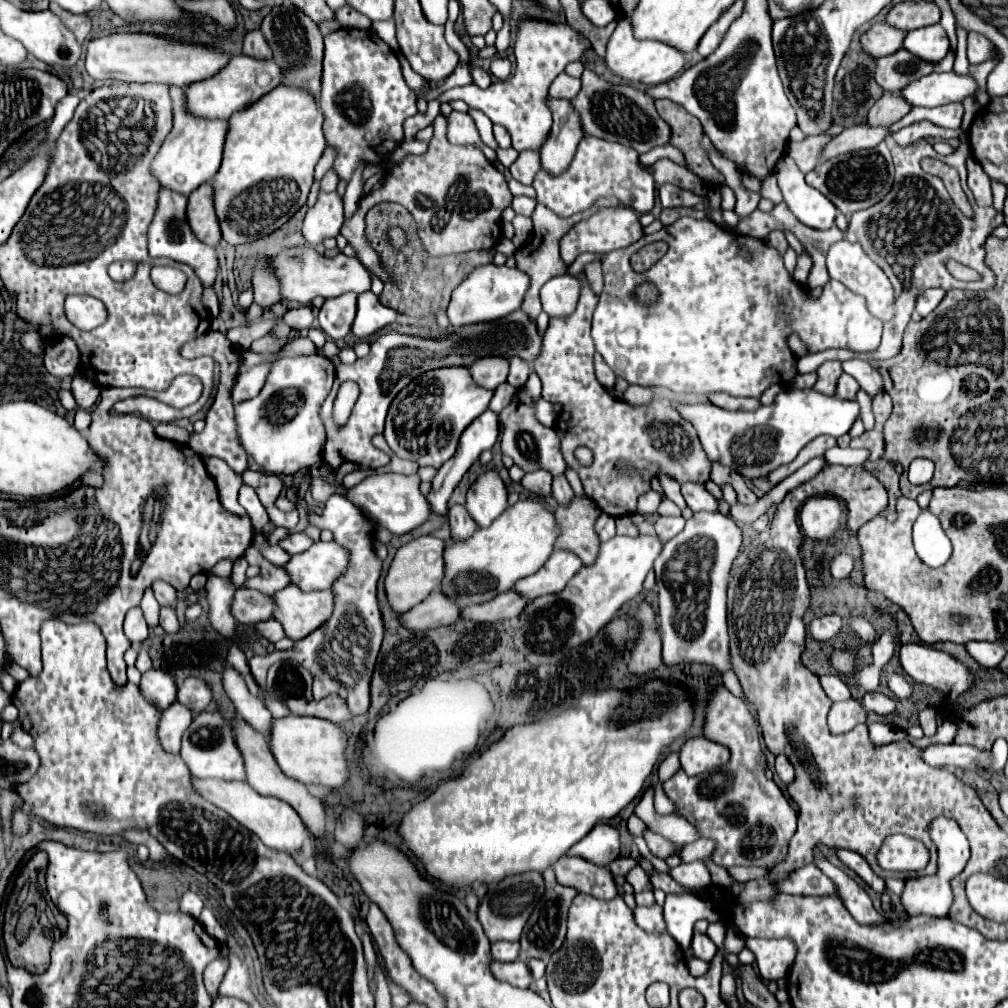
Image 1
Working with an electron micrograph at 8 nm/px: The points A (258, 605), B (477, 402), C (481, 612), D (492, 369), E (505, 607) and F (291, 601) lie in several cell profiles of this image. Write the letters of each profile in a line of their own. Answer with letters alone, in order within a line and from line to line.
A
B
C E
D
F

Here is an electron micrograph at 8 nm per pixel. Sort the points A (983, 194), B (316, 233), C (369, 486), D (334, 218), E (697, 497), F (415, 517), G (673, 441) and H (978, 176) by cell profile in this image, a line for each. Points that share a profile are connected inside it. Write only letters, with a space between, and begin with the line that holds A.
A H
B D
C F
E
G

